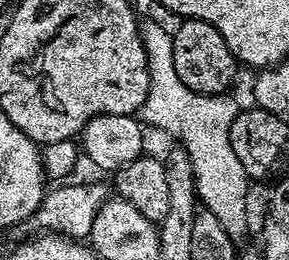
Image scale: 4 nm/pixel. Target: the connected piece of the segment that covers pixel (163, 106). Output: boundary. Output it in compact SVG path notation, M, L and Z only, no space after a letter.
M143 19L139 25L145 56L149 64L148 96L139 108L141 121L176 138L185 150L192 166L197 199L205 211L213 214L230 241L240 244L247 236L248 186L250 179L244 166L237 160L231 144L231 126L240 111L240 104L228 94L202 95L188 90L176 73L173 61L174 38L156 22Z

